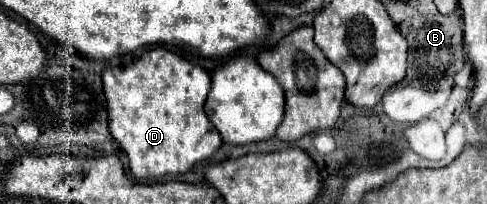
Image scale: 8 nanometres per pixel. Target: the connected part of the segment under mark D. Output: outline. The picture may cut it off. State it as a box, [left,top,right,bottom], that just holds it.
[103,47,221,179]

